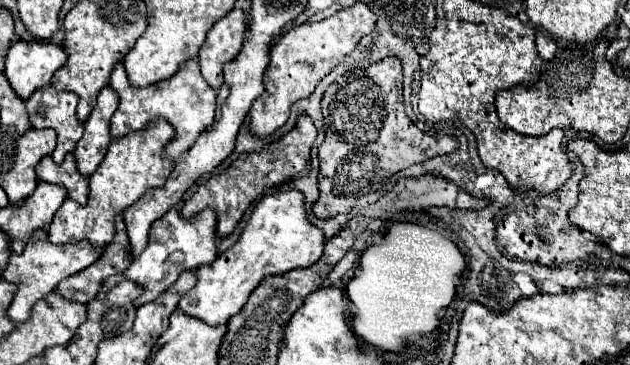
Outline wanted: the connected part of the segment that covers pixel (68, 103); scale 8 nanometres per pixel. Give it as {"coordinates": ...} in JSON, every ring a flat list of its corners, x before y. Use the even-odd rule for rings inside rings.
{"coordinates":[[44,86,36,90,28,100,24,100,24,104,32,128,56,130,58,144,56,150,52,152,52,160,60,164,68,152,74,152,84,132,84,126,76,120,76,104,78,104,76,94,56,92,52,86]]}

